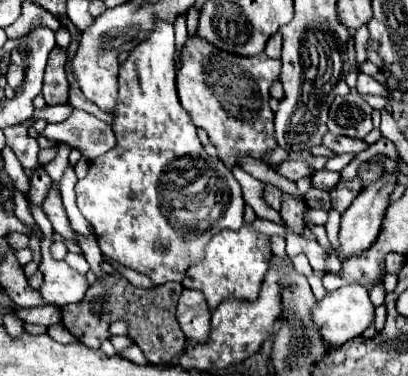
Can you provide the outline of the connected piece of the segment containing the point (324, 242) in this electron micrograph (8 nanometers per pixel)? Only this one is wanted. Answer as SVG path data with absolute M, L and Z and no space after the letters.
M306 210L304 212L305 225L310 228L310 230L313 232L313 234L316 234L317 242L323 248L326 248L328 250L332 250L332 247L331 247L330 242L327 237L325 226L318 226L318 225L312 224L307 217L307 212L308 212L308 210Z

